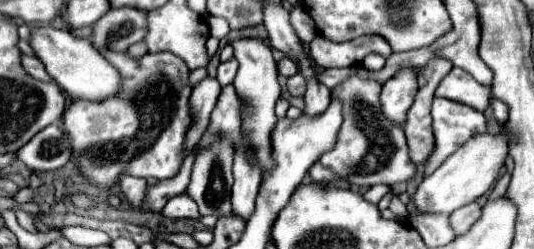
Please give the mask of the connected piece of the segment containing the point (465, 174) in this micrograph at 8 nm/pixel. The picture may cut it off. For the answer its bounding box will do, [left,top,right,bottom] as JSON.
[412,131,508,215]

